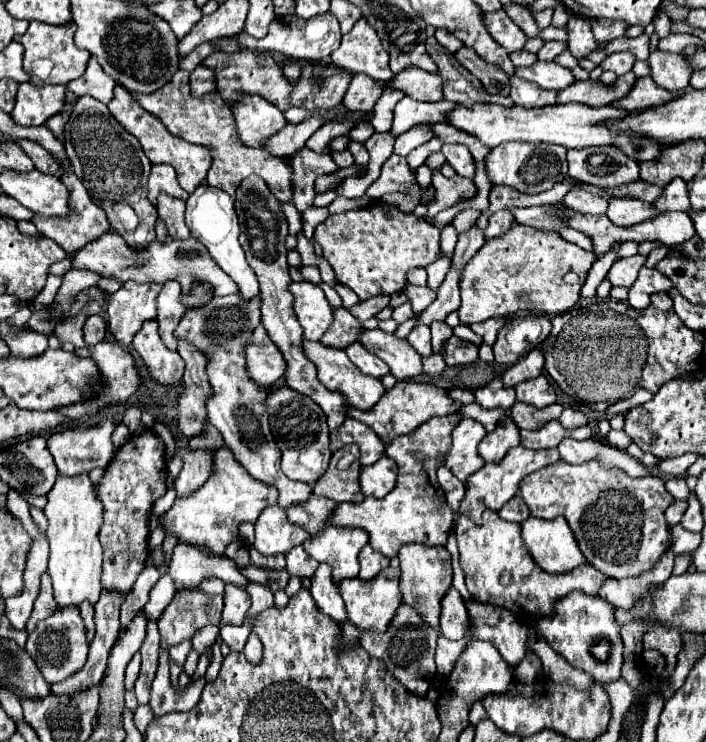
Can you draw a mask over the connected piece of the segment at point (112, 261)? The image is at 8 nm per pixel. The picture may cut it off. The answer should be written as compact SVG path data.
M106 232L104 236L86 244L82 250L78 250L74 254L74 266L76 268L88 268L88 270L94 270L102 276L116 278L116 280L122 280L122 282L134 280L134 282L164 284L168 280L176 280L176 282L180 282L182 292L188 292L194 282L208 282L214 290L214 296L226 296L226 294L236 294L238 292L236 284L230 282L226 272L222 272L218 268L218 264L214 264L214 260L206 252L204 244L200 244L194 238L174 240L174 238L168 236L164 242L154 240L148 248L136 250L136 248L128 246L126 240L122 236L118 236L116 232Z

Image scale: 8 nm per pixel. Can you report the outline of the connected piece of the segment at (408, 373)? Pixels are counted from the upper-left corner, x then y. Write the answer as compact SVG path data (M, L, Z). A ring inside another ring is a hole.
M364 330L358 342L378 358L382 358L398 382L422 374L422 356L410 348L408 340L400 340L382 330Z

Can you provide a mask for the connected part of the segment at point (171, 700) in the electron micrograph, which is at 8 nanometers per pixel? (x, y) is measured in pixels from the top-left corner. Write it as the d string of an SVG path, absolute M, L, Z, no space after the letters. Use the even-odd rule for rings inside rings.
M161 648L159 652L159 666L154 681L151 685L149 706L155 717L174 712L174 710L190 710L198 704L202 686L206 684L204 678L192 680L182 692L174 690L170 684L168 674L169 650Z

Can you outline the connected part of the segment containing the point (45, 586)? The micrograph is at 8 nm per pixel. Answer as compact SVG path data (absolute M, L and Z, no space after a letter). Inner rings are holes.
M44 572L44 576L42 576L42 586L40 586L40 594L38 594L38 598L36 598L36 602L34 602L34 610L32 610L32 616L30 616L28 624L26 624L26 632L32 632L32 630L36 628L36 624L38 624L40 620L48 618L56 608L58 608L58 606L54 604L54 596L52 596L52 592L50 592L50 578L48 578L46 572Z

